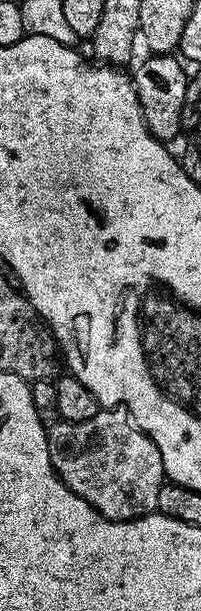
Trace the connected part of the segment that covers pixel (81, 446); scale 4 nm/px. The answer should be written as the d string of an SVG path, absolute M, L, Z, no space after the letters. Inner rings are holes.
M126 407L101 409L90 421L59 421L47 428L50 461L56 476L95 511L114 521L151 515L158 505L158 489L166 481L162 453L152 438L132 421Z

